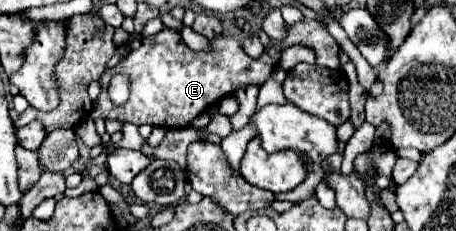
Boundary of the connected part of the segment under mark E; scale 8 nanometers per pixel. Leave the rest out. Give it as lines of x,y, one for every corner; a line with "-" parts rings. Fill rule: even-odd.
303,19
295,25
287,25
287,37
283,41
271,39
271,45
259,59
249,57
241,43
233,37
217,37
211,41
211,47
207,51
193,51
189,49
181,33
175,29
163,27
159,33
143,37
141,47
127,57
121,59
121,63
113,69
107,69
101,77
101,95
95,101
95,117
103,119
117,119
125,121
131,117
137,117
137,125
157,125
165,129
181,129
187,127
195,117
205,113
213,103
219,103
223,97
233,95
239,89
245,89
249,85
263,85
269,75
277,69
281,51
293,45
303,45
315,51
317,65
323,65
327,69
339,69
339,45
327,31
327,27
321,21
315,19
-
115,73
125,73
131,77
131,99
127,105
111,105
111,99
107,97
109,81

